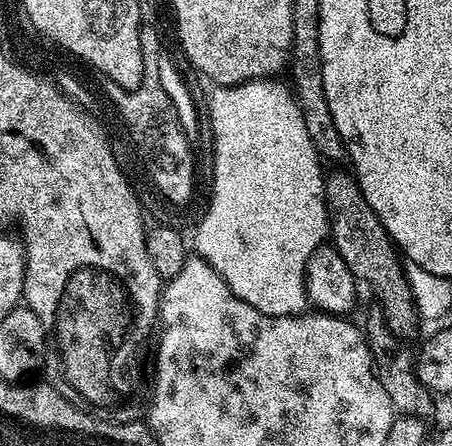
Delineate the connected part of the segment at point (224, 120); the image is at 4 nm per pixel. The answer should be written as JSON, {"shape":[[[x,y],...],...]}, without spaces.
{"shape":[[[274,77],[249,79],[247,83],[209,92],[214,130],[214,196],[210,199],[210,212],[198,223],[194,243],[197,254],[224,277],[236,297],[260,309],[260,313],[300,315],[308,307],[306,266],[315,249],[328,239],[326,180],[298,100],[287,84],[285,87],[278,82],[282,81]]]}

